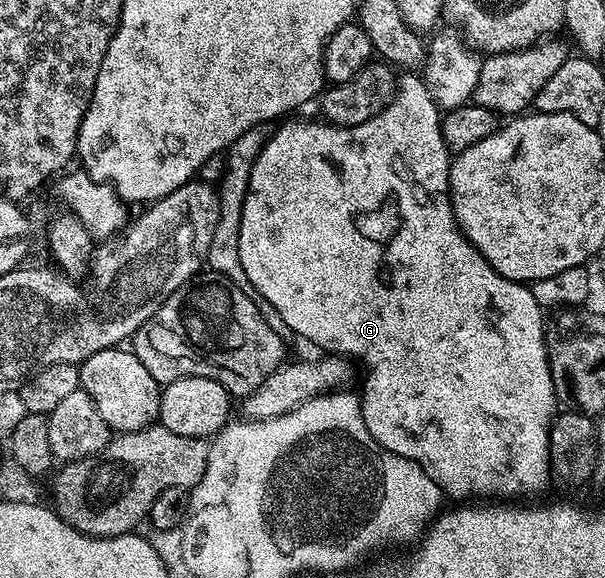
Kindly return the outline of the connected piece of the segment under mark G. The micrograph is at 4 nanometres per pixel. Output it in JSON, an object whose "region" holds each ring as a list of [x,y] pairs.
{"region":[[[411,73],[411,91],[407,91],[407,95],[402,95],[402,93],[400,93],[400,92],[399,92],[399,91],[398,91],[398,90],[396,90],[396,93],[395,93],[395,97],[394,97],[394,99],[392,99],[392,100],[391,100],[391,103],[390,103],[390,104],[389,104],[389,106],[388,106],[388,107],[384,107],[384,108],[383,108],[383,111],[382,111],[382,112],[381,112],[381,113],[377,113],[377,117],[373,117],[373,118],[372,118],[372,119],[370,119],[370,120],[369,120],[369,121],[365,121],[365,122],[364,122],[364,123],[362,123],[362,124],[361,124],[361,125],[357,125],[357,126],[356,126],[356,127],[345,127],[345,128],[342,128],[342,131],[340,131],[340,128],[338,128],[338,127],[336,127],[336,126],[334,126],[334,125],[322,125],[322,126],[323,126],[323,127],[302,127],[302,125],[301,125],[301,124],[299,124],[299,123],[287,123],[287,122],[291,122],[291,121],[283,121],[283,122],[280,122],[280,123],[279,123],[279,124],[278,124],[278,126],[276,126],[276,127],[279,127],[279,126],[280,126],[280,127],[279,127],[279,128],[277,128],[277,129],[276,129],[276,131],[274,131],[274,130],[272,130],[272,131],[271,131],[271,132],[270,132],[270,134],[268,134],[268,137],[267,137],[267,144],[266,144],[266,145],[265,145],[265,146],[263,146],[263,148],[262,148],[262,149],[261,149],[261,153],[260,153],[260,154],[259,154],[259,156],[258,156],[258,157],[257,157],[257,161],[256,161],[256,162],[255,162],[255,164],[254,164],[254,165],[253,165],[253,169],[252,169],[252,170],[251,170],[251,176],[250,176],[250,177],[249,177],[249,181],[248,181],[248,182],[247,182],[247,186],[246,186],[246,189],[247,189],[247,196],[246,196],[246,197],[245,197],[245,205],[244,205],[244,206],[243,206],[243,212],[242,212],[242,213],[241,213],[241,237],[240,237],[240,238],[239,238],[239,248],[240,248],[240,249],[241,249],[241,266],[243,266],[243,267],[244,267],[244,269],[245,269],[245,274],[247,274],[247,276],[249,276],[249,281],[250,281],[250,282],[251,282],[251,284],[252,284],[252,285],[253,285],[253,289],[257,289],[257,293],[261,293],[261,297],[265,297],[265,301],[269,301],[269,305],[273,305],[273,309],[277,309],[277,313],[281,313],[281,317],[282,317],[282,319],[284,319],[284,320],[285,320],[285,325],[289,325],[289,329],[293,329],[293,330],[294,330],[294,331],[295,331],[295,333],[296,333],[296,336],[298,336],[298,338],[299,338],[299,339],[300,339],[300,340],[301,340],[301,339],[302,339],[302,338],[303,338],[303,339],[308,339],[308,341],[309,341],[309,342],[311,342],[311,343],[312,343],[312,345],[313,345],[313,346],[315,346],[315,347],[320,347],[320,349],[321,349],[321,350],[320,350],[320,352],[323,352],[323,353],[330,353],[330,354],[333,354],[333,355],[337,355],[337,356],[340,356],[340,357],[346,357],[346,358],[347,358],[347,359],[348,359],[348,360],[351,360],[351,361],[356,361],[356,360],[355,360],[355,359],[360,359],[360,361],[361,361],[361,362],[363,362],[363,367],[364,367],[364,369],[365,369],[365,370],[367,370],[367,376],[365,376],[365,377],[364,377],[364,379],[363,379],[363,391],[362,391],[362,390],[361,390],[361,398],[360,398],[360,401],[359,401],[359,404],[360,404],[360,405],[361,405],[361,413],[362,413],[362,414],[363,414],[363,416],[364,416],[364,417],[365,417],[365,429],[369,429],[369,433],[370,433],[370,434],[371,434],[371,436],[372,436],[372,437],[373,437],[373,441],[377,441],[377,445],[381,445],[381,446],[382,446],[382,447],[383,447],[383,448],[385,448],[385,449],[386,449],[386,450],[387,450],[387,451],[392,451],[392,452],[393,452],[393,453],[397,453],[397,454],[398,454],[398,455],[400,455],[400,456],[401,456],[401,457],[405,457],[405,458],[406,458],[406,459],[408,459],[408,460],[409,460],[409,461],[413,461],[413,462],[414,462],[414,463],[416,463],[416,464],[417,464],[417,465],[421,465],[421,469],[425,469],[425,473],[429,473],[429,477],[430,477],[430,478],[431,478],[431,479],[432,479],[432,481],[433,481],[433,482],[435,482],[435,484],[437,484],[437,485],[438,485],[438,487],[439,487],[439,490],[440,490],[440,491],[442,491],[442,492],[443,492],[443,494],[444,494],[444,496],[446,496],[446,498],[447,498],[447,499],[448,499],[448,500],[451,500],[451,499],[455,499],[455,500],[451,500],[451,501],[475,501],[475,500],[478,500],[478,499],[475,499],[475,498],[477,498],[477,497],[478,497],[478,495],[491,495],[491,496],[487,496],[487,497],[494,497],[494,498],[495,498],[495,499],[496,499],[496,500],[499,500],[499,501],[507,501],[507,500],[510,500],[510,499],[511,499],[511,498],[512,498],[512,497],[523,497],[523,496],[519,496],[519,495],[535,495],[535,494],[537,494],[537,493],[538,493],[538,491],[543,491],[543,490],[545,490],[545,489],[546,489],[546,487],[547,487],[547,478],[549,478],[549,477],[550,477],[550,478],[552,478],[552,475],[553,475],[553,472],[552,472],[552,470],[551,470],[551,454],[550,454],[550,453],[549,453],[549,429],[550,429],[550,428],[551,428],[551,420],[552,420],[552,419],[554,419],[554,418],[555,418],[555,416],[556,416],[556,414],[557,414],[557,400],[556,400],[556,397],[555,397],[555,386],[554,386],[554,385],[553,385],[553,377],[552,377],[552,376],[551,376],[551,370],[550,370],[550,369],[549,369],[549,361],[548,361],[548,360],[547,360],[547,336],[546,336],[546,334],[545,334],[545,311],[544,311],[544,308],[542,308],[542,307],[540,307],[540,305],[539,305],[539,304],[538,304],[538,303],[537,303],[537,299],[536,299],[536,298],[535,298],[535,296],[534,296],[534,293],[533,293],[533,291],[532,291],[532,288],[531,288],[531,287],[530,287],[530,286],[528,286],[528,284],[525,284],[525,283],[514,283],[514,282],[513,282],[513,280],[511,280],[511,279],[506,279],[506,278],[505,278],[505,277],[501,277],[501,276],[500,276],[500,275],[499,275],[499,274],[498,274],[498,273],[496,273],[496,271],[495,271],[495,270],[494,270],[494,269],[493,269],[493,265],[489,265],[489,261],[485,261],[485,257],[481,257],[481,253],[480,253],[480,252],[479,252],[479,250],[477,250],[477,248],[475,248],[475,247],[474,247],[474,246],[473,246],[473,244],[471,244],[471,242],[470,242],[470,241],[468,241],[468,239],[466,239],[466,237],[465,237],[465,236],[464,236],[464,235],[463,235],[463,230],[461,230],[461,229],[460,229],[460,228],[459,228],[459,222],[458,222],[458,221],[457,221],[457,220],[455,220],[455,214],[454,214],[454,213],[453,213],[453,209],[452,209],[452,208],[451,208],[451,190],[450,190],[450,189],[449,189],[449,173],[450,173],[450,172],[451,172],[451,160],[452,160],[452,158],[453,158],[453,155],[452,155],[452,152],[451,152],[451,151],[450,151],[450,150],[449,150],[449,148],[448,148],[448,146],[447,146],[447,142],[445,142],[445,141],[444,141],[444,139],[443,139],[443,124],[442,124],[442,122],[441,122],[441,108],[440,108],[440,107],[439,107],[439,106],[437,106],[437,104],[436,104],[436,103],[435,103],[435,102],[434,102],[434,101],[433,101],[433,99],[432,99],[432,97],[431,97],[431,94],[430,94],[430,93],[429,93],[429,91],[428,91],[428,89],[427,89],[427,85],[426,85],[426,83],[424,83],[424,82],[423,82],[423,80],[422,80],[422,78],[420,78],[420,76],[419,76],[419,75],[418,75],[418,74],[415,74],[415,73]]]}

